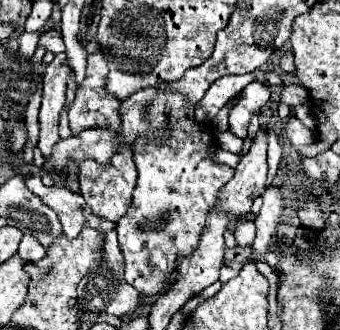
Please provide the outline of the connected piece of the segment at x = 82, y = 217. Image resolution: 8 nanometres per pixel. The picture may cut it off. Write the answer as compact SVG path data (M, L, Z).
M27 175L25 185L29 187L31 193L35 193L39 199L43 199L45 205L49 205L57 215L61 225L65 227L67 237L79 237L83 225L91 225L93 229L99 229L103 235L115 229L113 221L107 221L91 211L91 207L83 201L81 195L71 193L69 189L63 187L45 187L41 183L41 177Z

